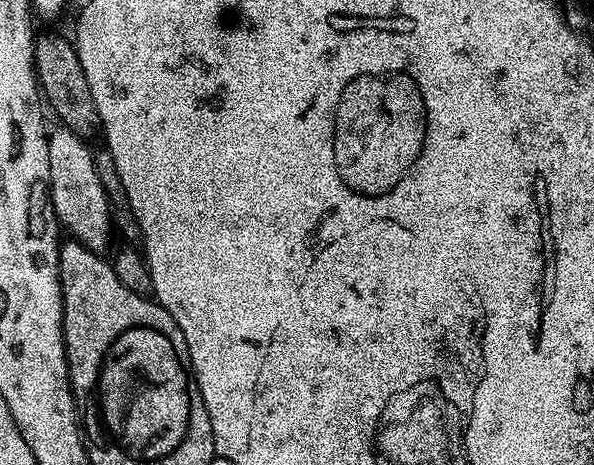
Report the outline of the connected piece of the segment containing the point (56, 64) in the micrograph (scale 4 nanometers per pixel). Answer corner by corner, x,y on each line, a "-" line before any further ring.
40,33
35,39
35,76
39,79
39,88
50,113
52,110
59,117
58,121
80,138
90,139
90,134
94,130
96,133
99,126
99,113
74,45
59,34

